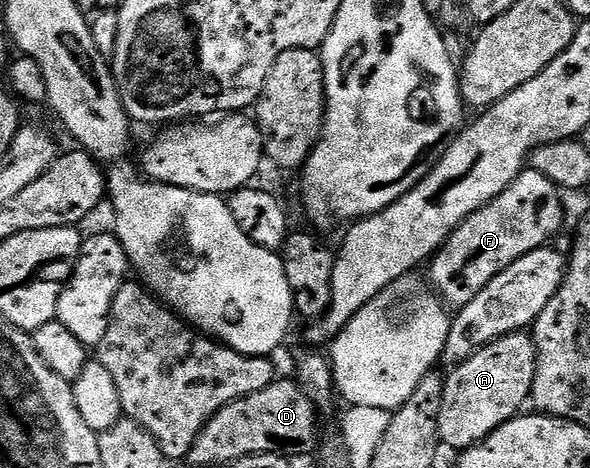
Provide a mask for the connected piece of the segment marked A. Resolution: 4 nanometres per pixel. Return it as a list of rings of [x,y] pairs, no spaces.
[[[527,332],[511,333],[470,355],[444,377],[442,407],[438,411],[441,446],[463,451],[484,441],[502,423],[529,404],[536,370],[536,345]]]

